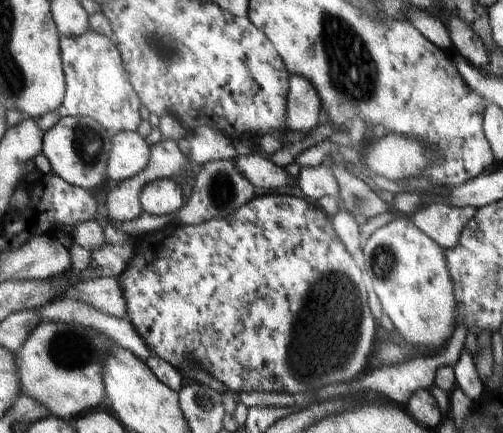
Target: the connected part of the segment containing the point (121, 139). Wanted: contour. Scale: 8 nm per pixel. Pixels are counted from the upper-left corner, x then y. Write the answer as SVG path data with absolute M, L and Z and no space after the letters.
M137 132L116 133L106 166L106 176L121 182L139 174L150 163L151 147Z

